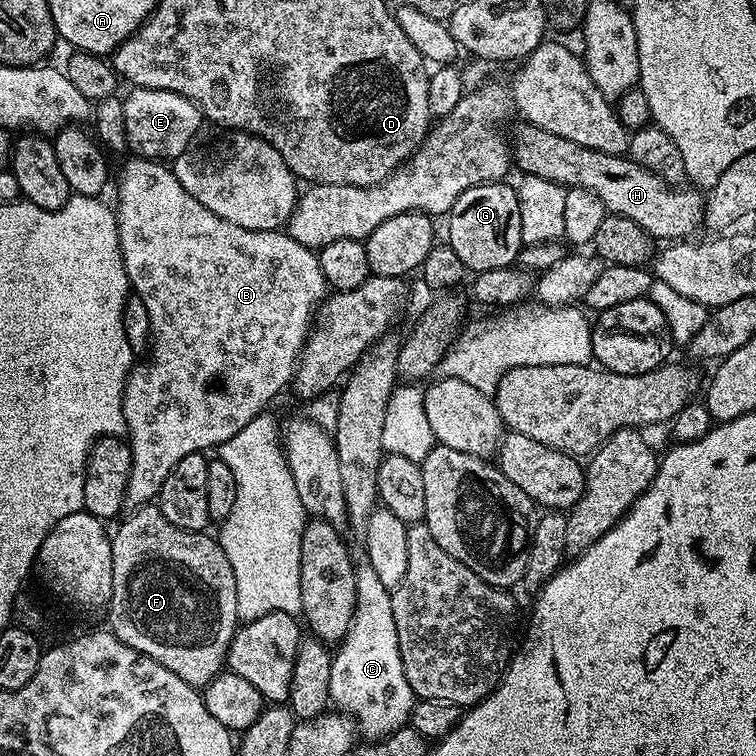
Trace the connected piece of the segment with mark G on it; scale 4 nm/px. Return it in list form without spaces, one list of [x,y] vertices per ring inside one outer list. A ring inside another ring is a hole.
[[[508,182],[470,186],[458,194],[458,202],[446,213],[446,243],[462,258],[465,269],[475,274],[513,267],[522,247],[522,214],[518,210],[516,189]]]

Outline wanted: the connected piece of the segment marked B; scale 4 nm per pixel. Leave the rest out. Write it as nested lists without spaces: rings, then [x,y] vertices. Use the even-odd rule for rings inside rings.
[[[131,158],[120,168],[120,189],[116,192],[116,225],[118,226],[118,238],[122,250],[122,260],[126,266],[128,283],[131,291],[146,302],[146,310],[150,313],[150,355],[135,365],[128,373],[128,381],[123,388],[122,410],[124,415],[124,427],[128,445],[132,447],[132,466],[130,468],[130,482],[126,486],[125,501],[133,509],[141,508],[144,504],[151,504],[160,495],[160,483],[186,458],[186,454],[195,452],[207,453],[208,448],[215,449],[224,444],[238,430],[242,430],[255,416],[261,415],[264,408],[284,387],[293,383],[297,365],[300,362],[300,354],[304,351],[304,344],[308,340],[308,333],[314,328],[314,313],[326,299],[329,291],[326,278],[322,274],[319,255],[313,249],[299,244],[295,238],[288,235],[287,231],[263,232],[262,230],[242,230],[242,226],[234,226],[234,222],[226,222],[226,218],[218,218],[211,210],[206,210],[198,198],[190,198],[178,182],[176,175],[172,173],[167,163],[146,160],[143,158]]]

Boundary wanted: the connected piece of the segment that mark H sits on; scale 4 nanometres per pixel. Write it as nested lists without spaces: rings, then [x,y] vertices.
[[[520,122],[512,137],[512,153],[515,167],[519,167],[523,175],[546,178],[548,181],[558,182],[564,187],[585,188],[598,198],[602,198],[605,209],[613,216],[630,218],[630,222],[638,222],[642,230],[646,230],[649,236],[660,242],[680,242],[695,230],[699,224],[705,223],[704,201],[705,193],[695,186],[673,186],[657,173],[646,170],[640,164],[629,160],[627,155],[606,154],[598,150],[590,150],[586,146],[579,146],[576,142],[551,134],[548,130],[542,130],[527,122]]]

